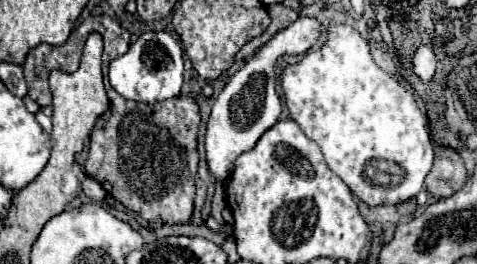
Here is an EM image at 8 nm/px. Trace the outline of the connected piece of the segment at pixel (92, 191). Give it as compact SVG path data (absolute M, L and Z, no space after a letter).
M90 176L82 182L82 190L84 190L84 194L86 194L88 198L98 200L98 202L102 202L104 196L106 196L106 192L102 190L102 186L100 186L98 182L94 182L94 178L90 178Z

